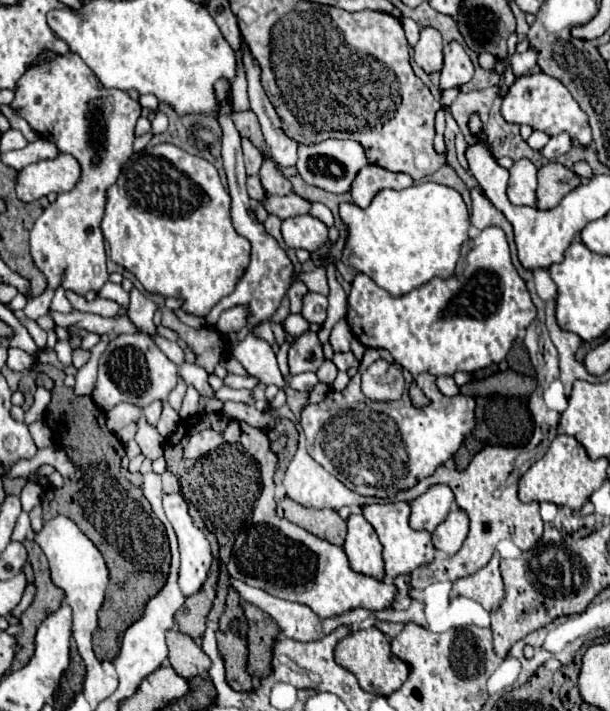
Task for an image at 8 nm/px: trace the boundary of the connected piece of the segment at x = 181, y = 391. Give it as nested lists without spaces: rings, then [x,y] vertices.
[[[179,378],[179,384],[177,384],[177,388],[171,392],[171,396],[169,396],[169,404],[171,404],[171,408],[173,410],[181,410],[181,402],[183,402],[183,396],[185,396],[185,390],[187,390],[187,386],[185,386],[185,382]]]

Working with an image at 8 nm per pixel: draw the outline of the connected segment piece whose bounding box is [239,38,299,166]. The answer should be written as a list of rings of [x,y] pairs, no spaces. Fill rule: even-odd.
[[[241,38],[241,52],[243,52],[243,68],[247,76],[247,92],[251,110],[257,114],[259,124],[263,128],[265,142],[269,146],[269,154],[277,166],[295,166],[297,162],[297,142],[289,138],[281,128],[281,118],[277,116],[273,104],[269,102],[263,86],[261,86],[261,70],[259,64],[251,58],[245,40]]]

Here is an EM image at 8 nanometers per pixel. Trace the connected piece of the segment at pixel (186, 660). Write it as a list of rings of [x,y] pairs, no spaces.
[[[169,630],[167,646],[169,646],[169,662],[179,676],[191,680],[197,674],[203,674],[209,670],[209,666],[211,666],[209,656],[187,634]]]

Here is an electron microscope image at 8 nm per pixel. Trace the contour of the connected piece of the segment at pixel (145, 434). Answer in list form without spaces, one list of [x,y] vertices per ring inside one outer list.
[[[141,418],[141,420],[137,422],[137,426],[139,426],[139,430],[137,430],[135,440],[137,440],[141,452],[143,452],[149,460],[157,460],[159,456],[163,456],[163,442],[165,442],[165,438],[157,432],[157,428],[149,426],[145,418]]]

